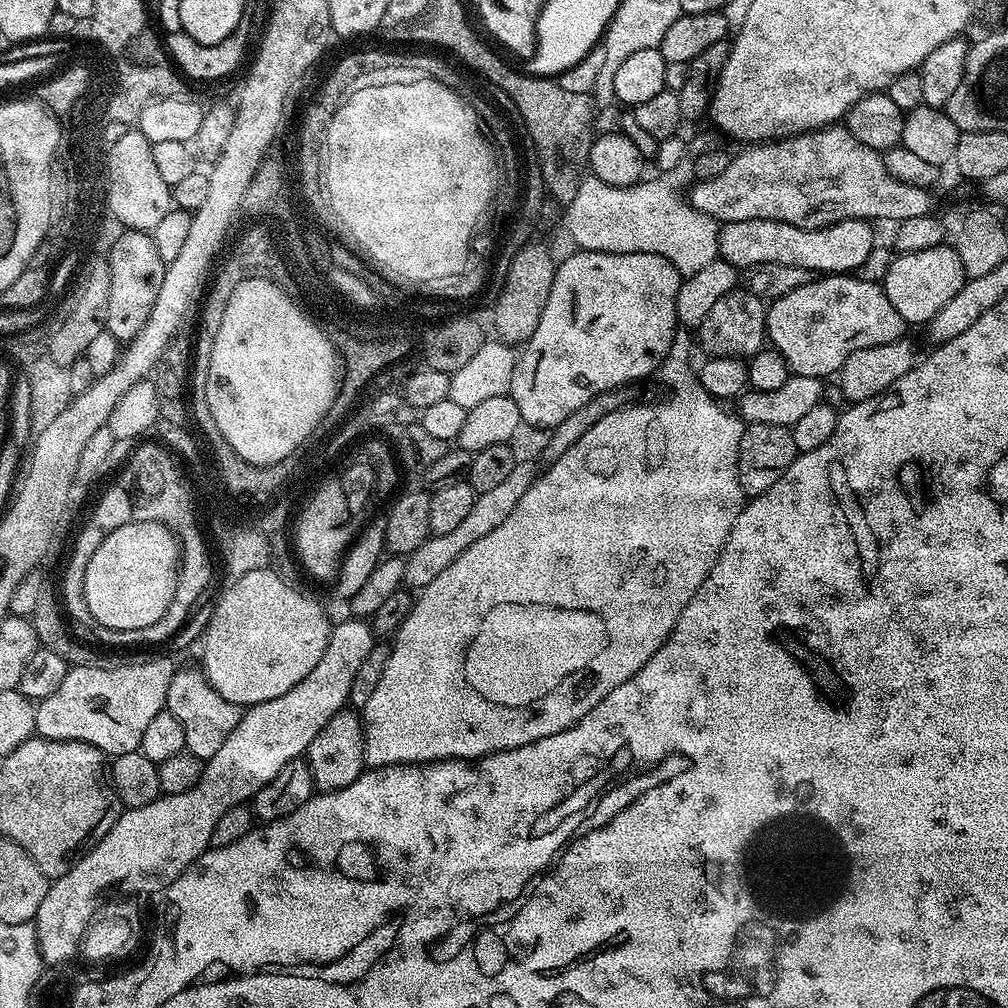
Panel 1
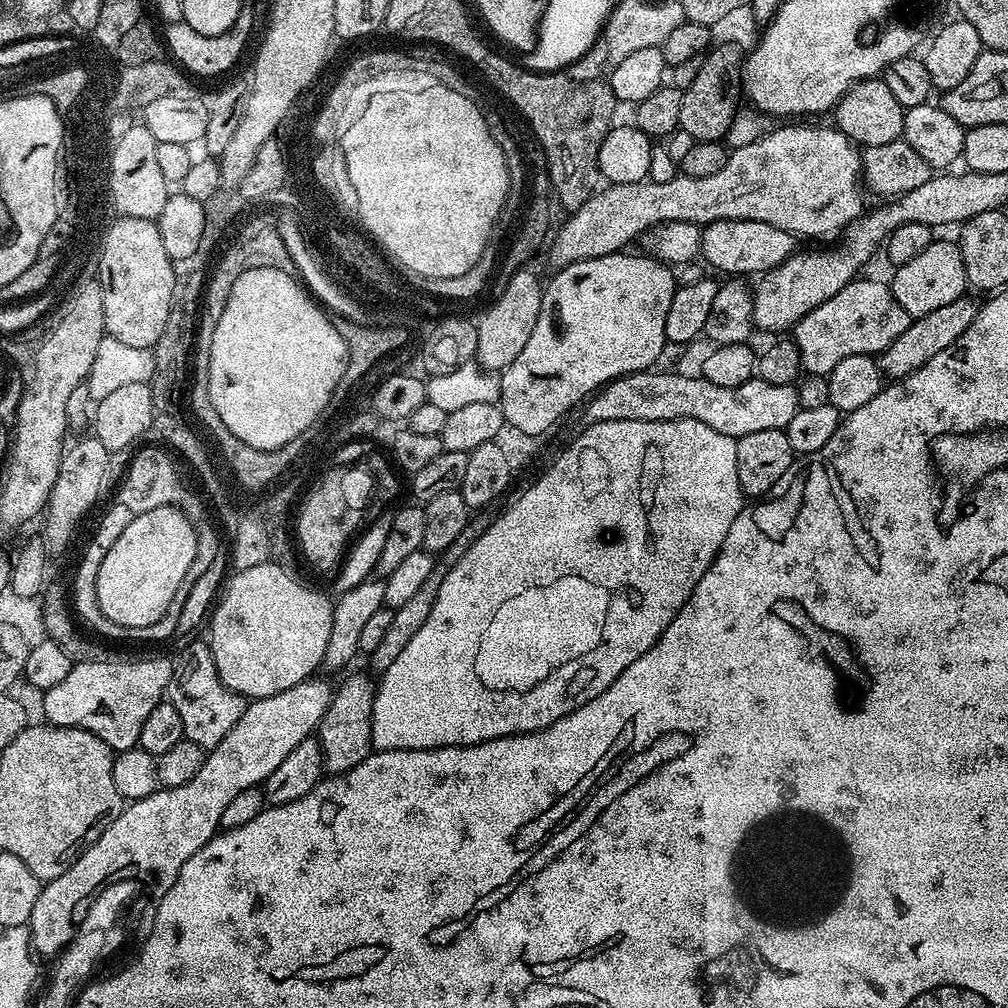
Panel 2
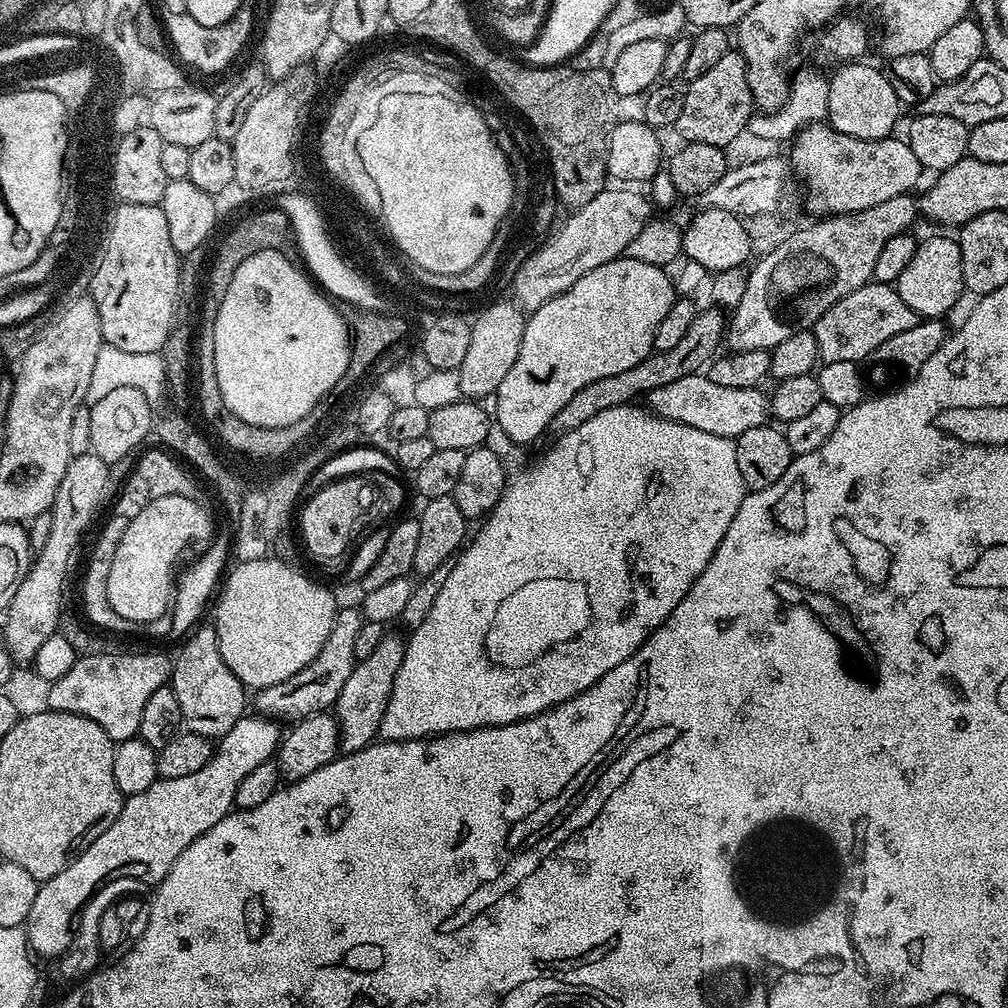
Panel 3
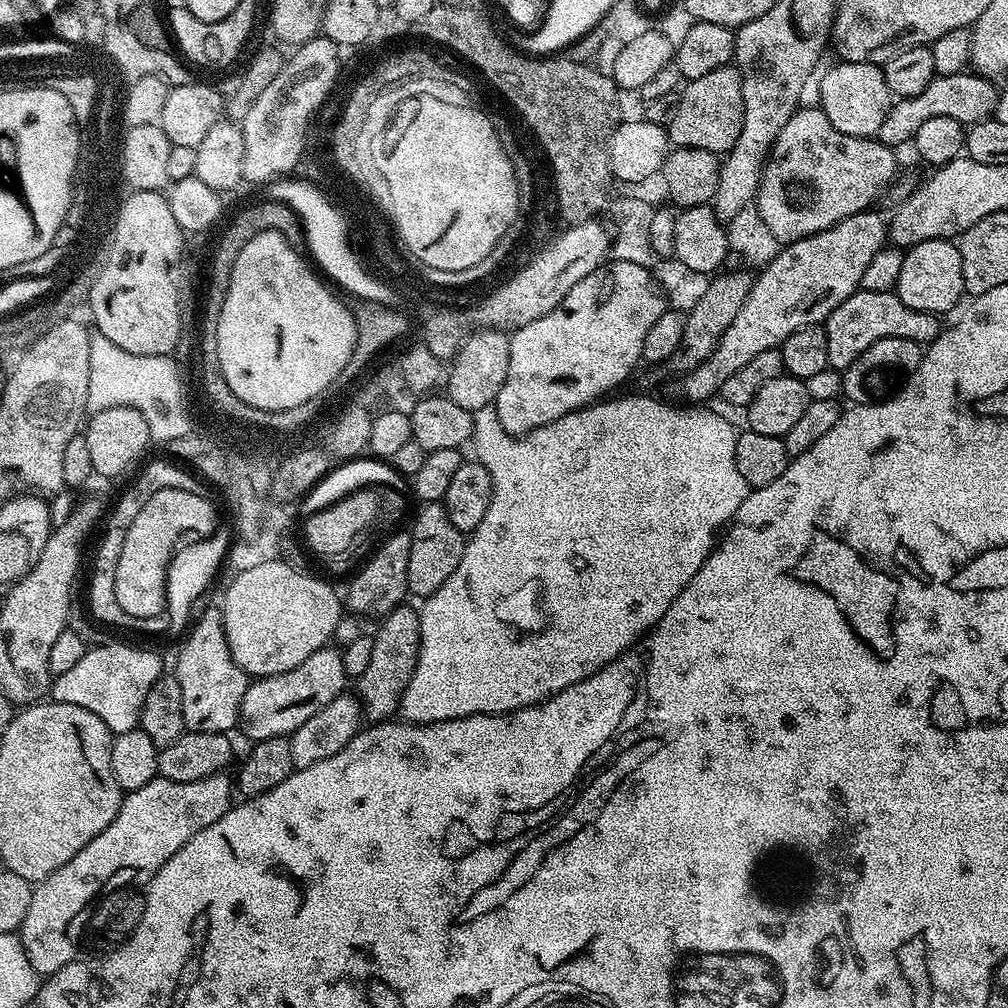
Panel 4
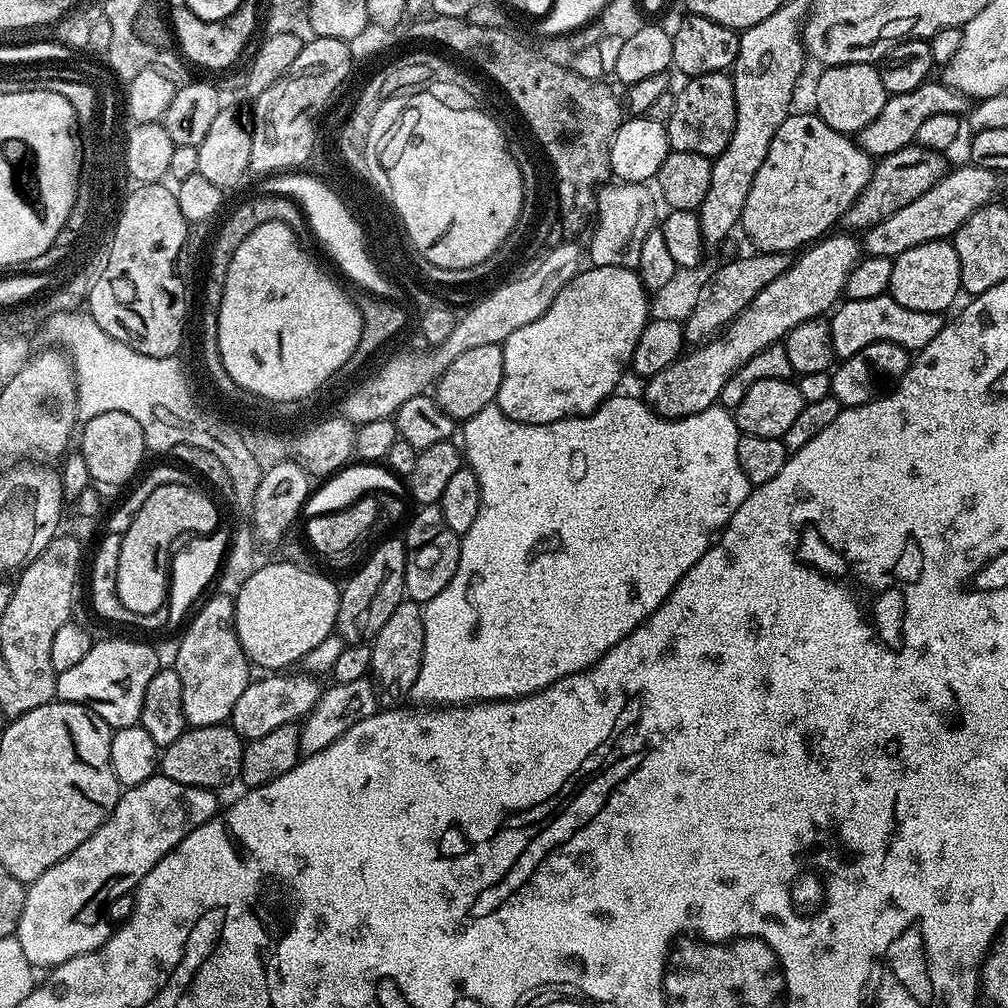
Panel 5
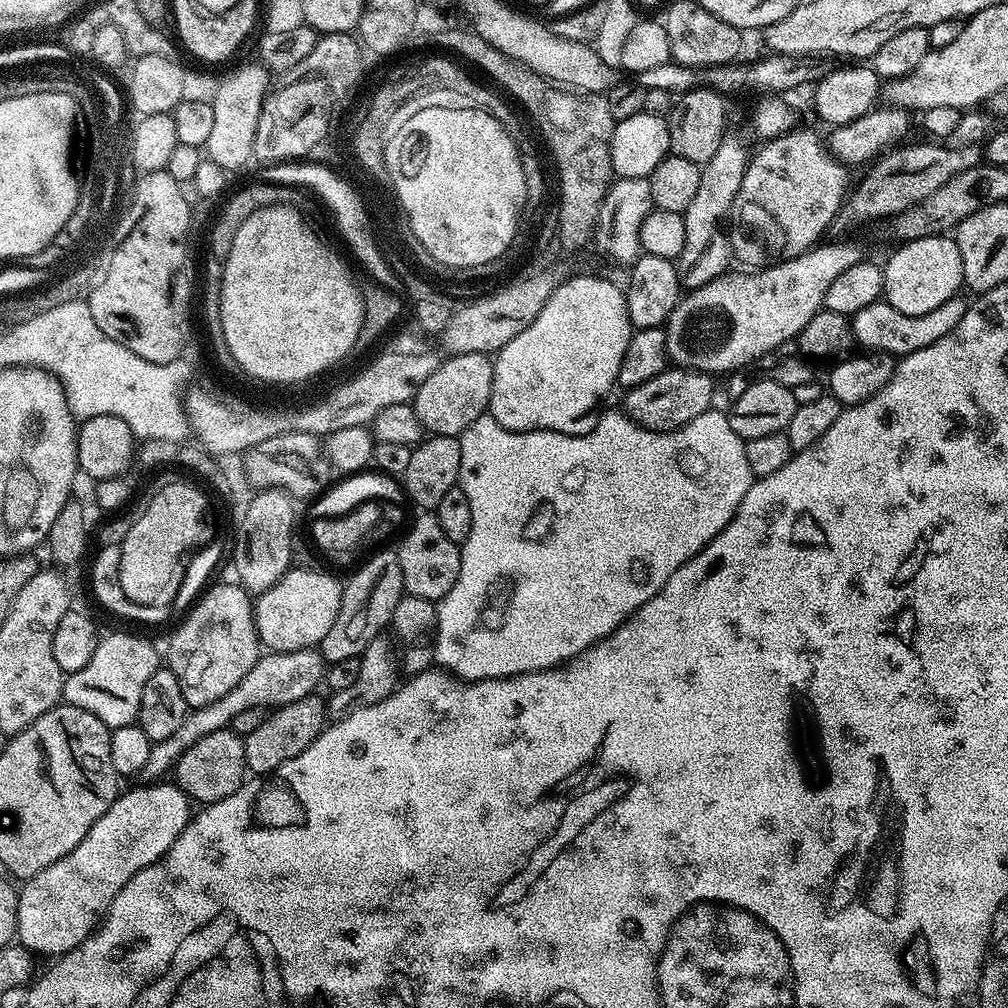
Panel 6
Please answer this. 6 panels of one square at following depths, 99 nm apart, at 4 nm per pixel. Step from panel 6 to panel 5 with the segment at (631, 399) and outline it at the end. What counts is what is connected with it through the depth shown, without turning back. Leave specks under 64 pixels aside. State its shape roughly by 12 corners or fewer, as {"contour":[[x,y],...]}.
{"contour":[[822,238],[721,340],[647,377],[665,420],[713,407],[754,354],[831,313],[862,252]]}

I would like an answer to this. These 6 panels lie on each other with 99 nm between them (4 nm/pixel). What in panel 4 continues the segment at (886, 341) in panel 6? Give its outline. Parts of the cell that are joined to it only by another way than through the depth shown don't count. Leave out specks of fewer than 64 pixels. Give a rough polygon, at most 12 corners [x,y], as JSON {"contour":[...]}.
{"contour":[[858,290],[828,315],[828,367],[843,370],[878,338],[927,346],[941,317],[895,291]]}

